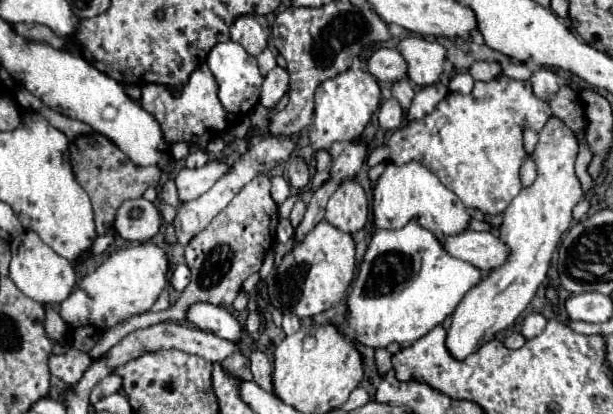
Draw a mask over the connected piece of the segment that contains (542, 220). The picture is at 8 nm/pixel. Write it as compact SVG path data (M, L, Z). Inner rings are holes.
M552 116L544 130L540 130L540 140L532 154L538 166L536 182L528 188L522 188L504 210L500 240L512 250L508 262L496 270L490 270L486 278L462 298L452 314L446 348L456 360L464 360L466 356L480 350L480 346L490 342L498 332L510 328L530 304L538 286L546 280L552 252L556 250L560 236L570 228L572 208L584 198L580 182L574 174L576 156L576 136L564 122Z

